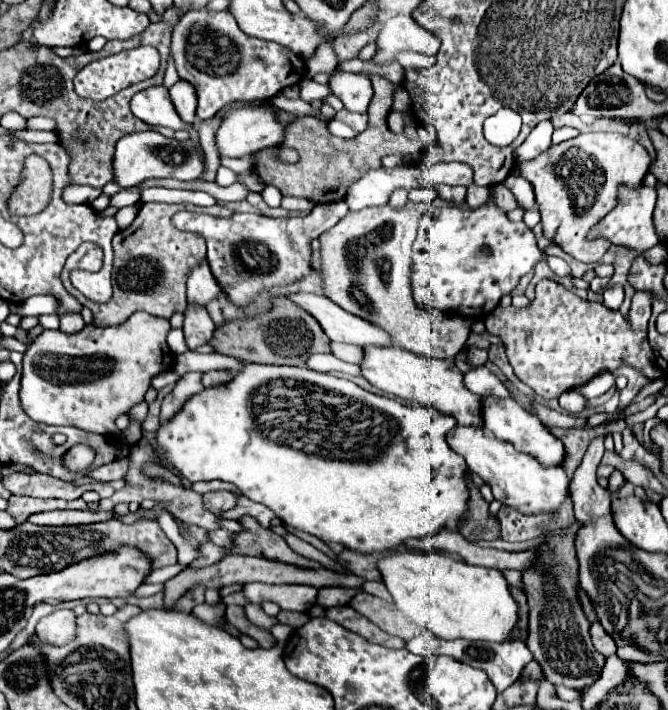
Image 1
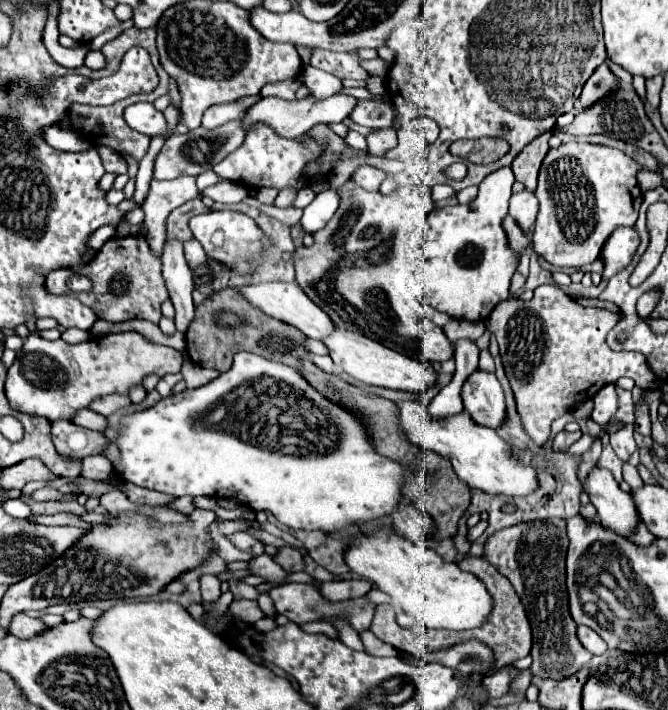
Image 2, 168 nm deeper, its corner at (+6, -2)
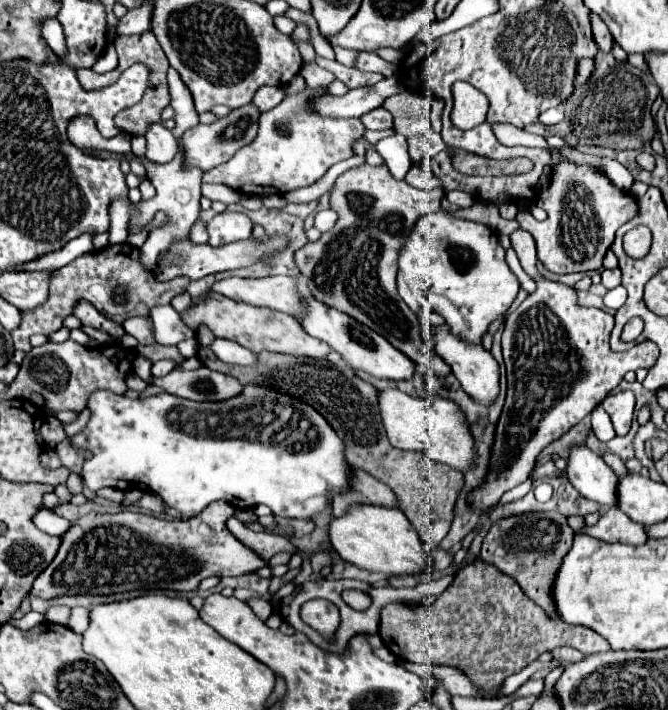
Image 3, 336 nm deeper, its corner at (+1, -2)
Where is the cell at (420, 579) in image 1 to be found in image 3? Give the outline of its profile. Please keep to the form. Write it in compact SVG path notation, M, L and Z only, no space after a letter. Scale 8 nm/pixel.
M351 506L343 516L335 518L329 526L329 540L333 550L357 568L371 572L385 572L395 576L419 574L427 566L423 542L413 530L413 524L399 508L381 506Z

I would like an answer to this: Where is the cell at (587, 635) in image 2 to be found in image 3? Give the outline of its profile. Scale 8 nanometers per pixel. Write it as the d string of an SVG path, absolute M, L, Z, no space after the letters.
M475 560L471 566L455 574L453 584L431 606L415 604L413 608L403 602L383 606L379 636L383 644L397 658L407 662L419 662L419 664L453 664L469 676L473 686L485 690L487 694L499 692L507 676L523 670L527 664L537 660L543 652L555 650L559 646L571 646L583 652L585 656L609 650L609 642L605 642L597 632L585 626L569 626L557 618L549 618L545 610L541 610L533 600L529 600L523 594L523 590L513 578L509 578L507 574L499 572L495 566L485 564L481 560Z

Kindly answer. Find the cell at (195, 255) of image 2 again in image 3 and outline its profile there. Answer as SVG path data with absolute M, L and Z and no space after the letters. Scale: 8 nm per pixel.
M197 220L193 226L191 226L191 232L189 232L191 240L195 244L205 244L207 242L207 228L205 228L205 222L203 220Z

